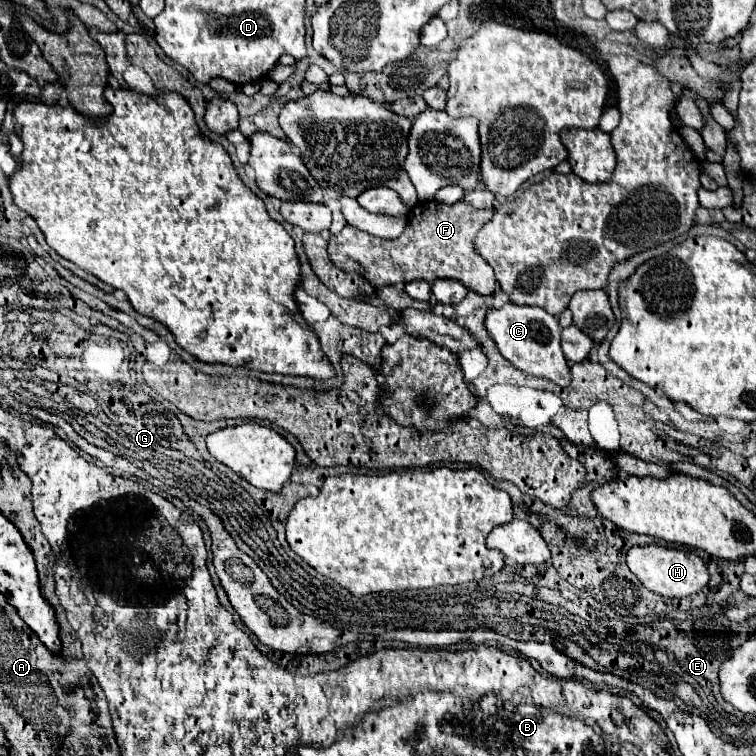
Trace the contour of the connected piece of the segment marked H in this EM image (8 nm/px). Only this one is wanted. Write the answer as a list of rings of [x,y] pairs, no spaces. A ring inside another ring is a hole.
[[[642,545],[642,547],[632,547],[626,555],[626,563],[630,571],[640,579],[640,583],[664,597],[688,597],[702,587],[706,587],[710,575],[706,563],[694,553],[694,551],[678,551],[678,549],[668,549],[660,545]]]

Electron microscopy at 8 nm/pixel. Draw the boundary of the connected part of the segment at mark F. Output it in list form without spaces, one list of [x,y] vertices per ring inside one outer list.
[[[420,201],[408,213],[404,233],[396,239],[380,239],[352,225],[346,225],[328,243],[330,259],[342,271],[358,271],[370,281],[374,289],[394,283],[410,283],[414,279],[424,279],[434,283],[436,279],[448,277],[460,281],[466,289],[478,295],[490,295],[496,289],[496,277],[492,267],[480,259],[474,251],[474,237],[482,225],[492,219],[492,209],[476,209],[468,203],[444,205],[436,201]]]

